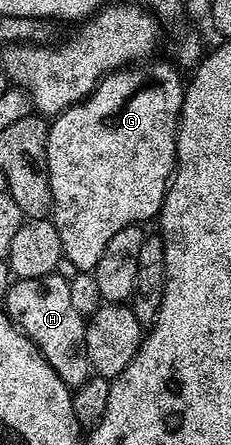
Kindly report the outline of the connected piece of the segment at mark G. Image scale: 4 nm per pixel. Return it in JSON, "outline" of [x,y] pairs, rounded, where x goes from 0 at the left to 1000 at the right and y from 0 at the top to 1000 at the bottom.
{"outline":[[[675,130],[641,133],[632,139],[589,139],[554,151],[515,153],[498,162],[476,162],[472,169],[446,173],[433,180],[429,191],[398,202],[381,216],[368,218],[359,227],[342,234],[325,234],[307,243],[281,245],[281,249],[255,254],[251,261],[234,263],[216,272],[208,292],[203,292],[203,362],[212,364],[212,409],[221,411],[221,454],[229,461],[229,501],[242,512],[242,521],[255,528],[251,542],[251,564],[264,569],[264,575],[299,587],[316,589],[316,596],[342,602],[346,611],[390,611],[407,613],[420,589],[437,589],[437,569],[450,566],[455,553],[489,537],[489,526],[506,526],[506,517],[541,517],[541,508],[563,503],[615,506],[619,494],[667,497],[684,488],[688,476],[706,470],[706,447],[723,434],[723,418],[740,409],[745,393],[758,382],[758,312],[775,299],[775,258],[784,256],[784,238],[792,236],[792,202],[801,196],[797,173],[775,173],[775,162],[740,144],[719,144],[706,135],[671,135]]]}

